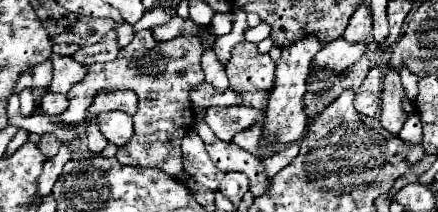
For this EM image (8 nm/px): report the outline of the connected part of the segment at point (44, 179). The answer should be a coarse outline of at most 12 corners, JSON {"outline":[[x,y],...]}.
{"outline":[[66,144],[46,160],[38,178],[38,194],[48,196],[62,168],[70,160]]}

